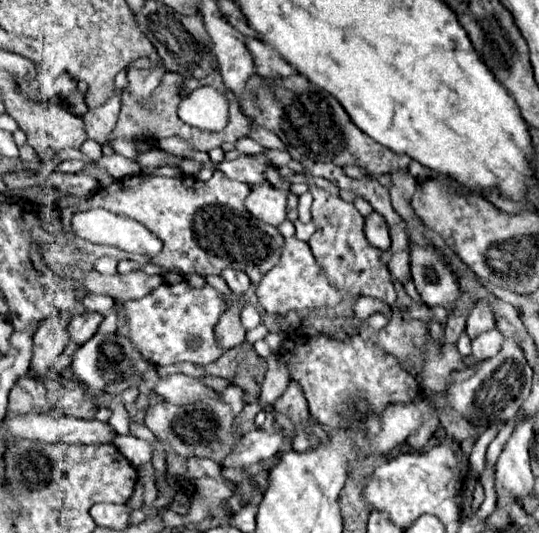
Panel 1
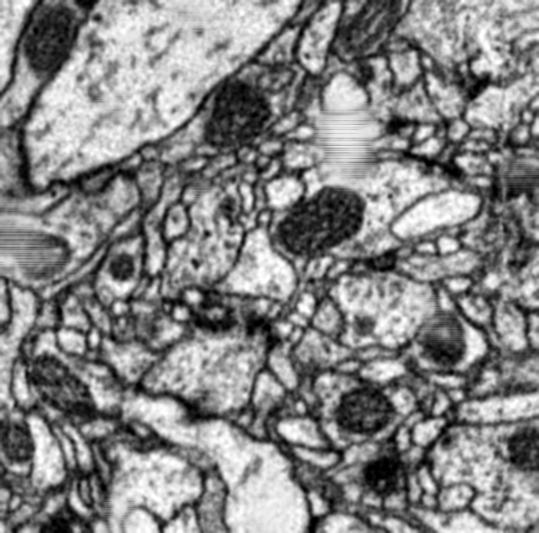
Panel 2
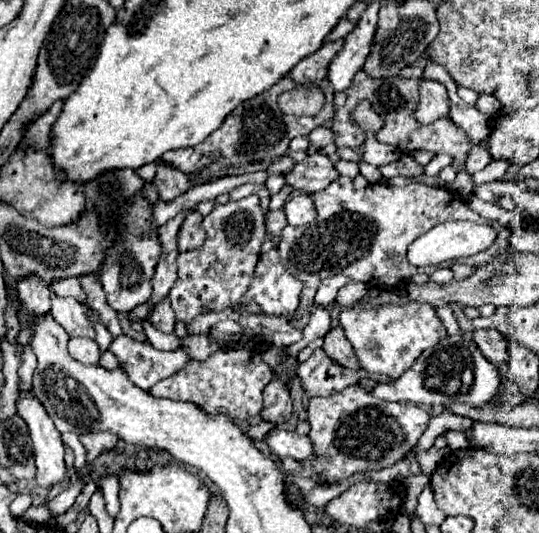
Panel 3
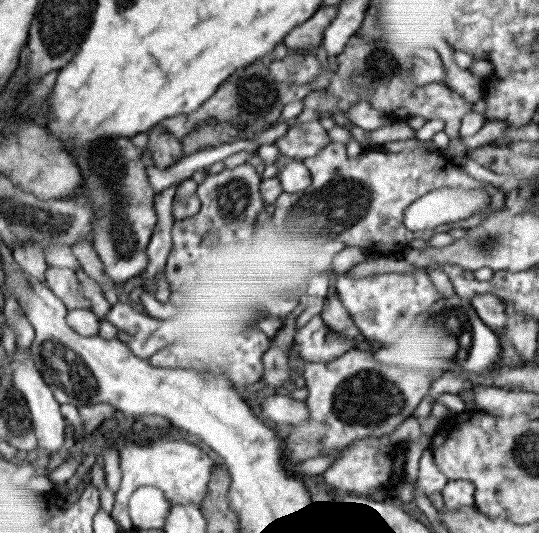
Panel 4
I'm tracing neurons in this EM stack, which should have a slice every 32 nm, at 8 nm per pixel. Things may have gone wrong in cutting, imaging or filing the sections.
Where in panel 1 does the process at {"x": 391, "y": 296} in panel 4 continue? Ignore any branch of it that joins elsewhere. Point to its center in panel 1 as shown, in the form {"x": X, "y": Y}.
{"x": 176, "y": 324}

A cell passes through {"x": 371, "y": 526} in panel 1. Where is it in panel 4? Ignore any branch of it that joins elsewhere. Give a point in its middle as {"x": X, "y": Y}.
{"x": 187, "y": 531}

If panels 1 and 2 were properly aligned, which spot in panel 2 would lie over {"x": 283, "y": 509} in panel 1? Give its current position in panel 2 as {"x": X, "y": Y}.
{"x": 280, "y": 497}

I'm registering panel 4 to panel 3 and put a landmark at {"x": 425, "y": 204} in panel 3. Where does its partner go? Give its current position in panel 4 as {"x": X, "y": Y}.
{"x": 420, "y": 169}

